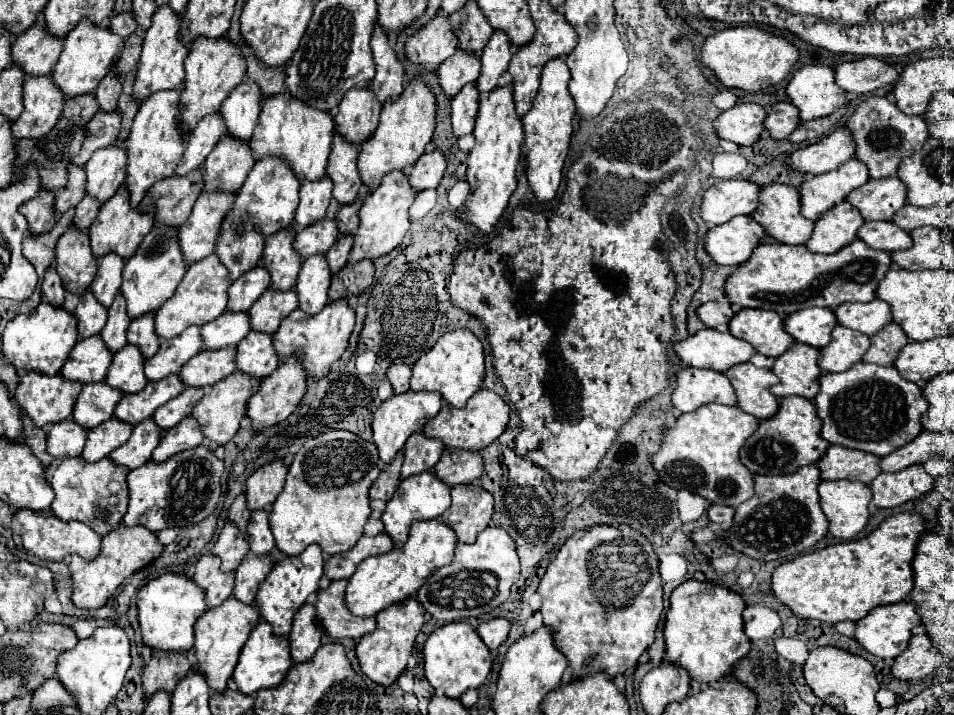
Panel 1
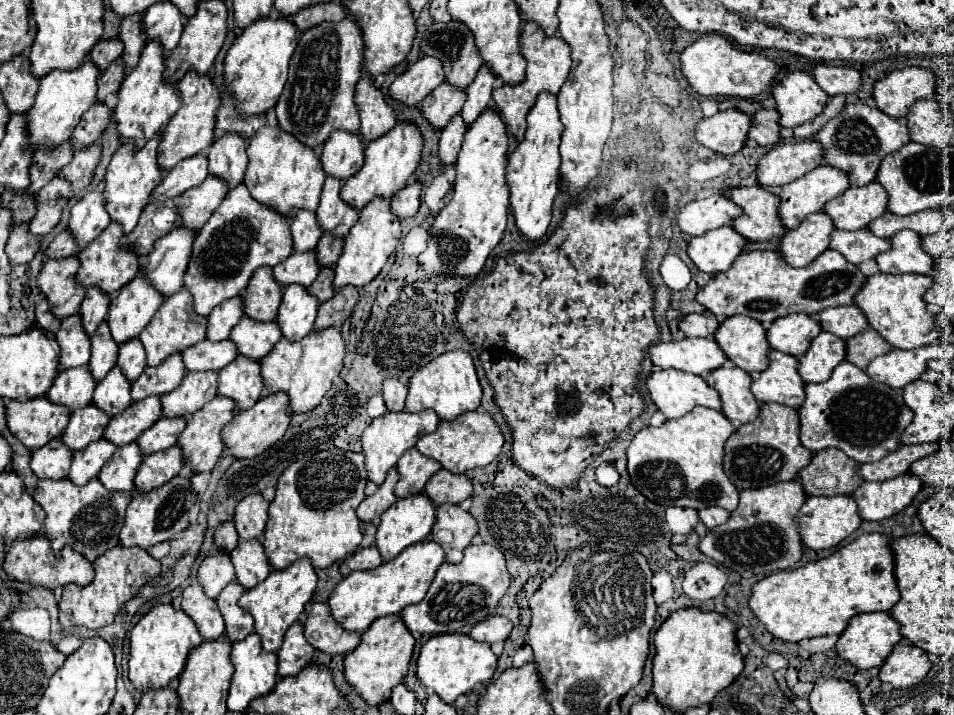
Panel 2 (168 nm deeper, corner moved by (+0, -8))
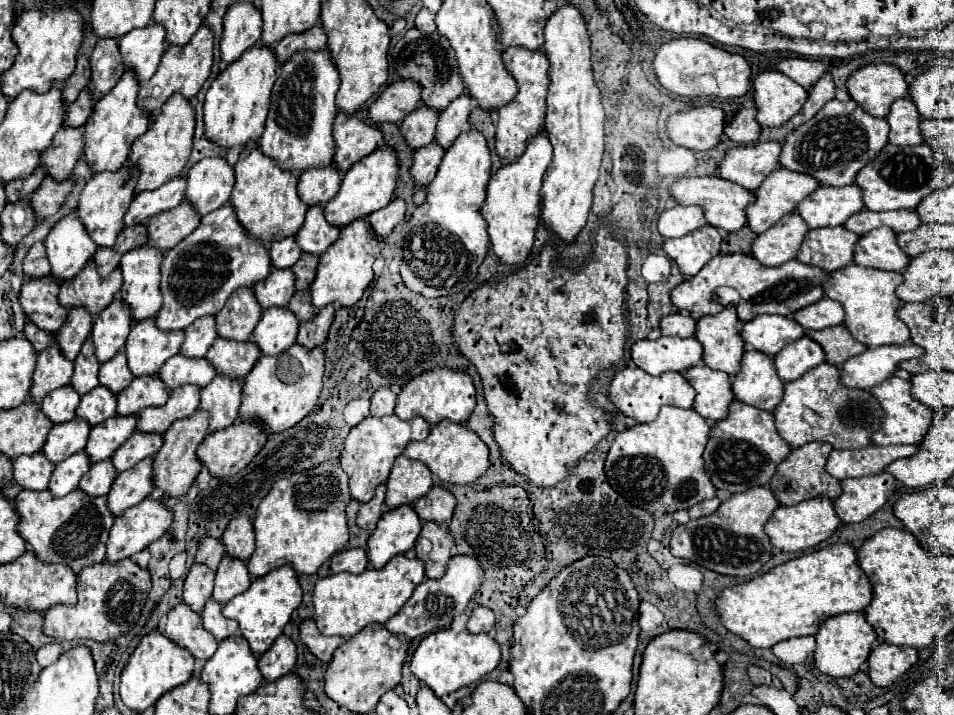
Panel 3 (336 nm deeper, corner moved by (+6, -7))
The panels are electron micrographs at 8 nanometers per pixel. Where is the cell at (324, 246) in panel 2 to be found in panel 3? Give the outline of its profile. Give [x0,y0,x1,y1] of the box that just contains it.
[291,253,319,289]

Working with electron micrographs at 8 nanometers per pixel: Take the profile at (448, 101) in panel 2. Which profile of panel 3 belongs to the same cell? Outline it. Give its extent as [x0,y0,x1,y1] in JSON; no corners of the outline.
[401,105,439,149]

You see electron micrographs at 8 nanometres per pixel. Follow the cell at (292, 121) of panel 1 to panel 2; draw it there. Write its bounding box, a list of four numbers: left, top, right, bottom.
[243,126,325,216]

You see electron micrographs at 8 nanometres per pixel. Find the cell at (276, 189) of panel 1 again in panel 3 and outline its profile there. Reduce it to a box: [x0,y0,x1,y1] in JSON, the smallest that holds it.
[157,203,271,331]

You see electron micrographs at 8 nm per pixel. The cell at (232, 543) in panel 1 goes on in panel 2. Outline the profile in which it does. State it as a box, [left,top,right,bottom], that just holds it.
[197,552,235,598]

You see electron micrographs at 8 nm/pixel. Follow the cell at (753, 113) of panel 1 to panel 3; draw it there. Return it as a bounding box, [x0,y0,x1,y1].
[667,105,727,151]

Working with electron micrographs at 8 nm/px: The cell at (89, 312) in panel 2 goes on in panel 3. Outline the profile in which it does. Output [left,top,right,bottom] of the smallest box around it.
[57,307,93,359]

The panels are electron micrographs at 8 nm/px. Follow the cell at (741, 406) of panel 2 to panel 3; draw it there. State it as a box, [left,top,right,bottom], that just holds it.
[685,363,735,421]

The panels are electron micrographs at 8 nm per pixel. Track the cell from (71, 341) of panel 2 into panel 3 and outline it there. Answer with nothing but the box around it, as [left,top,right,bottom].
[31,337,73,403]

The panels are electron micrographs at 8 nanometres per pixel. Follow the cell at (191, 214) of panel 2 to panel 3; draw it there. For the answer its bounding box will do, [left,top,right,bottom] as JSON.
[147,201,199,251]

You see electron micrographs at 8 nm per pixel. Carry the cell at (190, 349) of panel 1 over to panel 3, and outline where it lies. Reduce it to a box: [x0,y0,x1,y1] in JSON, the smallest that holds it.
[117,375,169,415]

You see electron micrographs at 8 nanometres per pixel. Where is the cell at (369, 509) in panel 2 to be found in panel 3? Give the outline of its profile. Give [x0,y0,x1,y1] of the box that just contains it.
[357,485,385,531]

